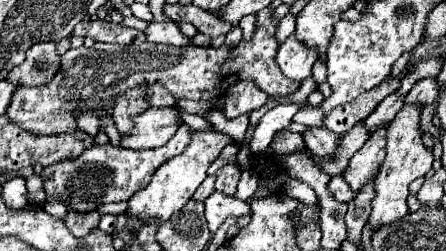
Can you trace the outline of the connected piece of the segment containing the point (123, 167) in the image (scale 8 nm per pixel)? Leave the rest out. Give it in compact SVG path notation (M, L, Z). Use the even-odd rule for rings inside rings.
M179 124L175 136L161 148L155 150L125 150L111 144L93 144L91 148L83 150L81 156L75 160L61 160L57 164L45 166L41 172L43 188L47 198L55 198L67 206L67 210L75 210L79 214L97 210L99 204L109 202L127 202L135 192L145 188L151 182L155 168L167 162L171 156L177 156L187 148L187 140L191 138L191 128Z

